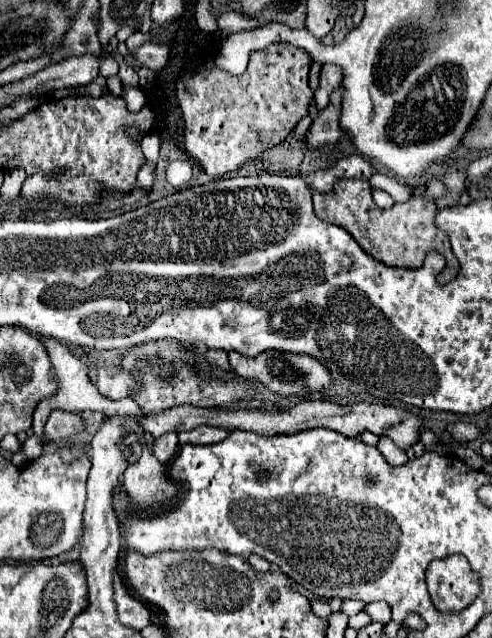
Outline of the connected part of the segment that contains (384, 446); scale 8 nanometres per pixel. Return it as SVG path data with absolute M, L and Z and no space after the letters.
M380 440L378 442L378 450L386 458L386 462L392 464L392 466L402 466L402 464L408 462L406 452L404 450L398 450L398 446L392 440Z

